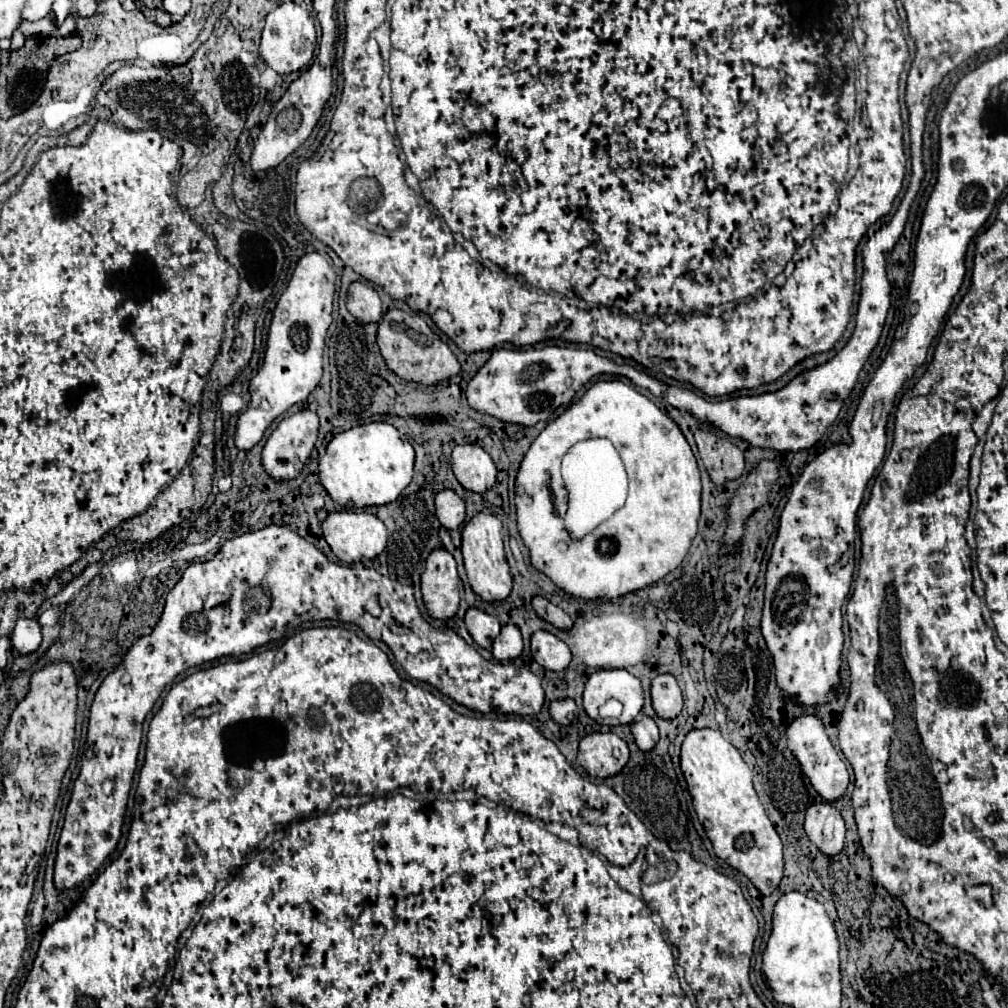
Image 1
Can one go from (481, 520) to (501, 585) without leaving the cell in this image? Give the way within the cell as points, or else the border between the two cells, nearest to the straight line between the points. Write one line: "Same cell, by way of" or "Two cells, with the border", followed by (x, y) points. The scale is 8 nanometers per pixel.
Same cell, by way of (483, 556)

